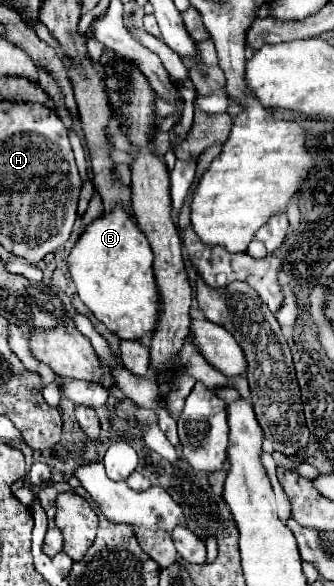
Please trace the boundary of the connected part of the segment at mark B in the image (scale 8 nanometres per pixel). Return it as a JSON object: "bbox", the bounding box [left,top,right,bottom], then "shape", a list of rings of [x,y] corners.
{"bbox":[69,206,159,340],"shape":[[[121,206],[97,216],[77,238],[69,256],[69,274],[83,304],[113,334],[141,340],[153,332],[159,312],[159,294],[153,278],[153,252],[135,218]]]}

